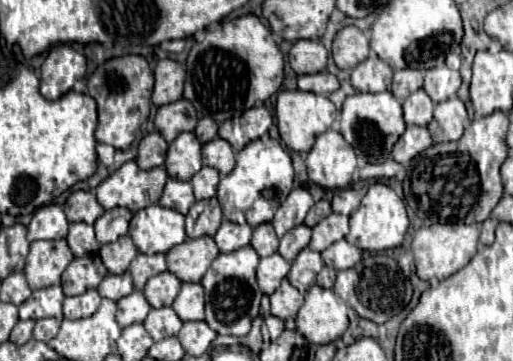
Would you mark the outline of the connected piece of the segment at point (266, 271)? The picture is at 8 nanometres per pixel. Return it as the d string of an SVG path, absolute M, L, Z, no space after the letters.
M273 254L267 258L261 258L259 268L257 268L257 280L259 280L259 288L265 294L271 294L279 288L281 280L287 276L291 264L281 256L281 254Z

